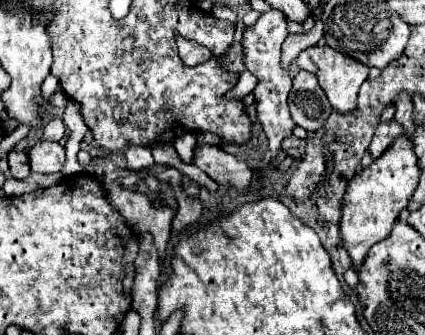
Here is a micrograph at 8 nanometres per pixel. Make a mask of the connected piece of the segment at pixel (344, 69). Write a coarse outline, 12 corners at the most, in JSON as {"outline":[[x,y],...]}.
{"outline":[[329,46],[299,54],[331,106],[349,114],[369,68]]}

